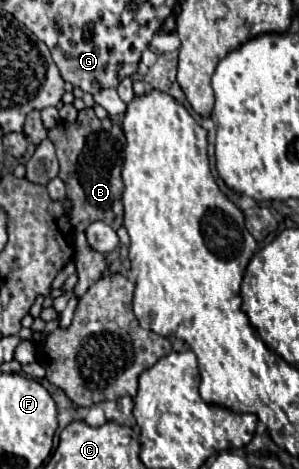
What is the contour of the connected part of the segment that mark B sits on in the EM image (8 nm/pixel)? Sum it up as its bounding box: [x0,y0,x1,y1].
[24,109,126,231]

